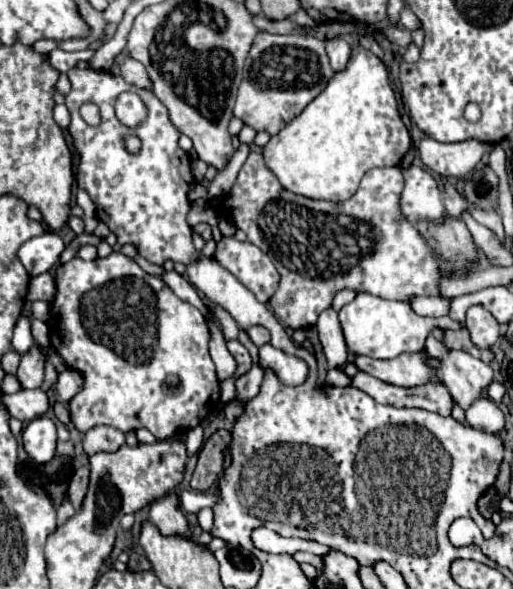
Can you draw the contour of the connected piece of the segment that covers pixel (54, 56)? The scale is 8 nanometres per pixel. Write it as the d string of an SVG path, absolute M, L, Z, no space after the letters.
M53 49L49 53L49 61L51 65L61 71L61 73L67 73L69 69L73 69L79 61L89 61L93 55L95 55L97 49L85 49L85 51L77 51L77 53L69 53L69 51L63 51L63 49Z

